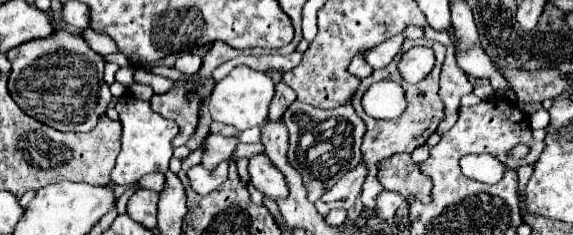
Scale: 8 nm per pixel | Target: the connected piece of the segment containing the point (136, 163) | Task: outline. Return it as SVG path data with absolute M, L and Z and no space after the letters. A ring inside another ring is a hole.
M129 94L119 98L115 108L117 108L119 120L123 124L123 136L121 136L121 152L117 156L117 164L111 172L111 182L129 188L145 174L151 174L151 172L165 174L169 170L169 160L173 156L171 140L179 134L177 122L155 114L149 108L149 102L137 100Z

